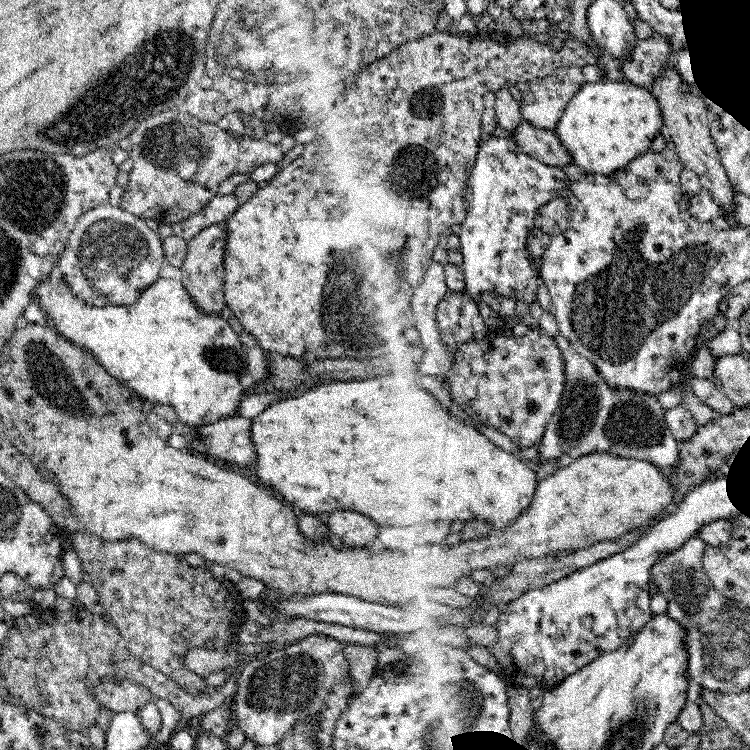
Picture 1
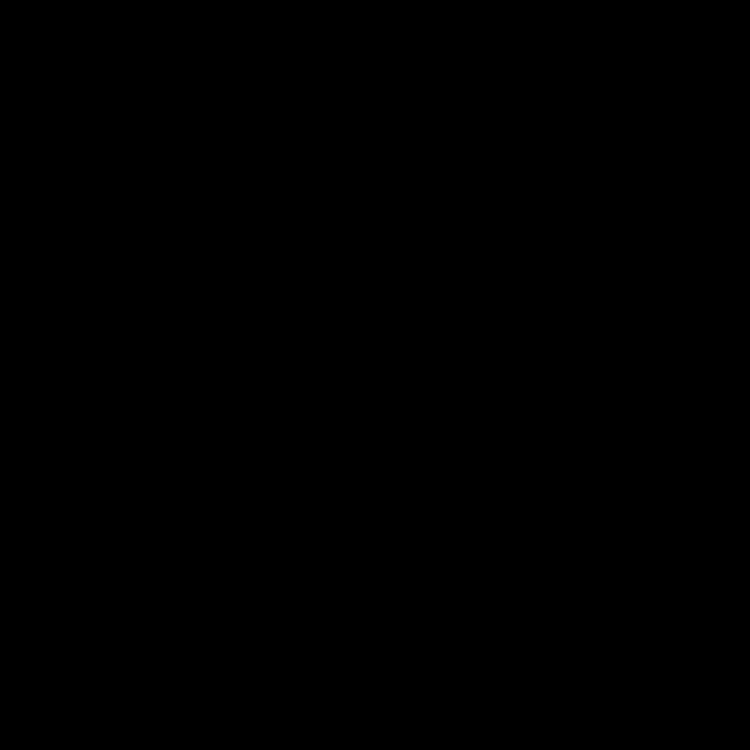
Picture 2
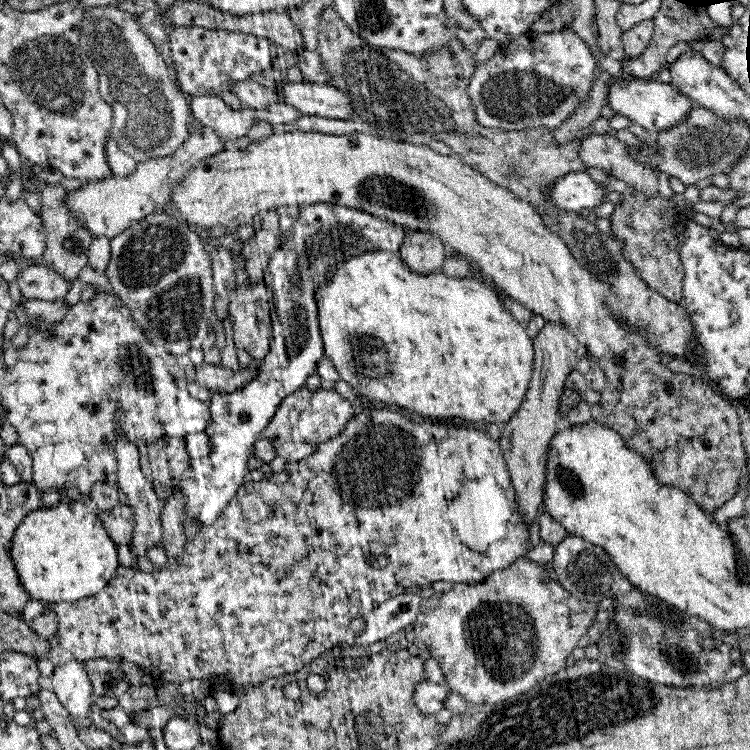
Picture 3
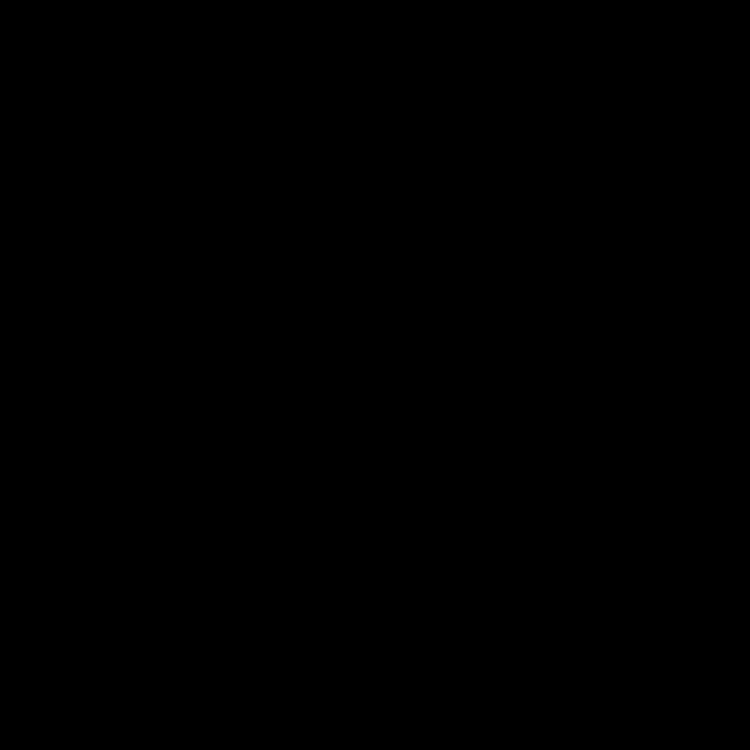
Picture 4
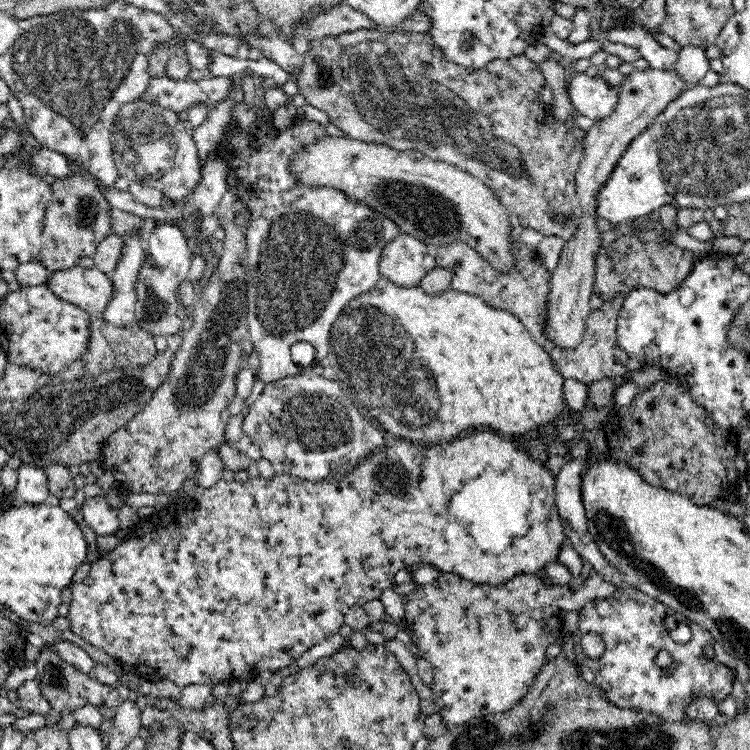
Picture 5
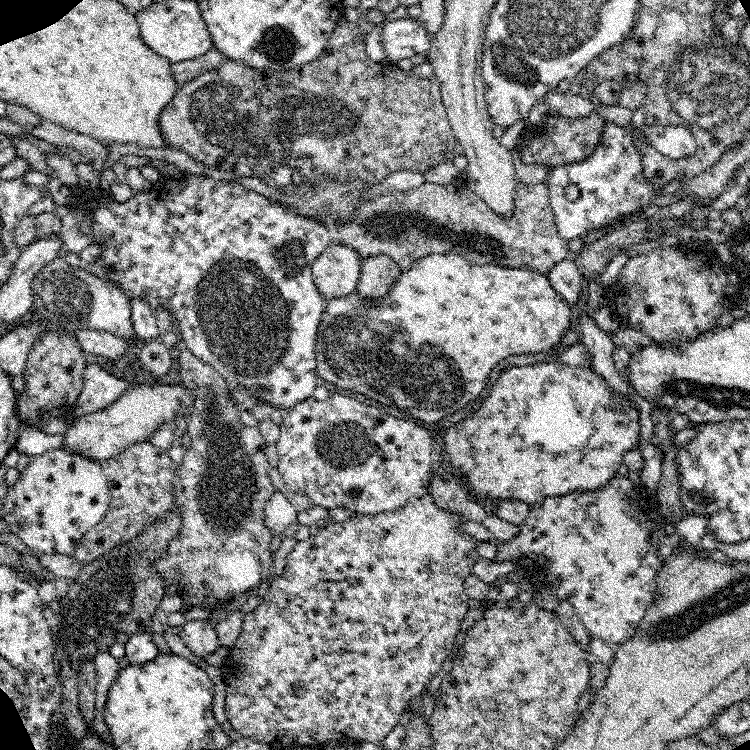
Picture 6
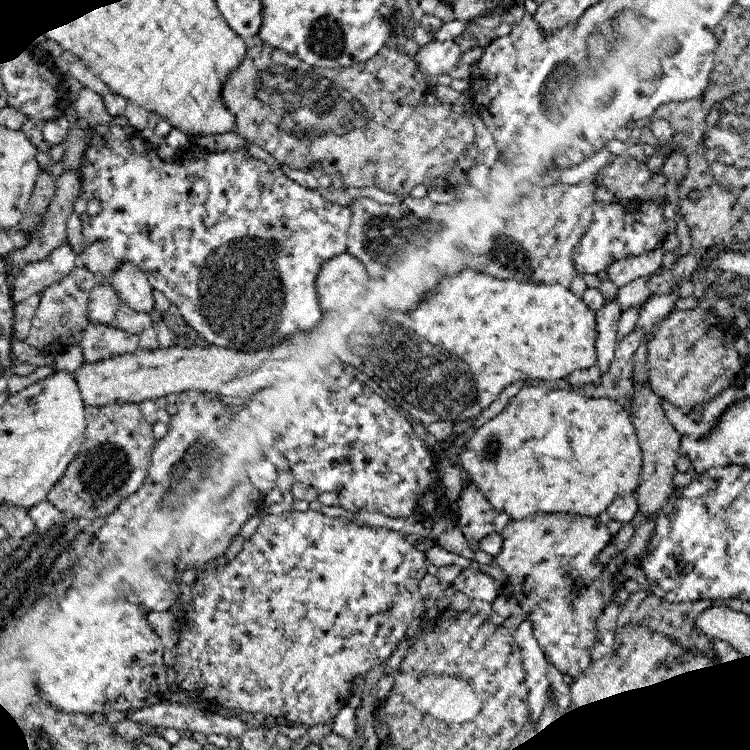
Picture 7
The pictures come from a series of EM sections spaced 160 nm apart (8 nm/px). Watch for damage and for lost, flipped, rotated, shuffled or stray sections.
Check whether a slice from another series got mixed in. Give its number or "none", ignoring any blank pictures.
none

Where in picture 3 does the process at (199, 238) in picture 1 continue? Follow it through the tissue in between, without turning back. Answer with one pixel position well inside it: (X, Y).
(525, 439)

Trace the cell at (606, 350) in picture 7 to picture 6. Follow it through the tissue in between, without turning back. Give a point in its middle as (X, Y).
(599, 345)

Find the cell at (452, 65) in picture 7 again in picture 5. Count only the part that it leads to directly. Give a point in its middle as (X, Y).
(592, 97)

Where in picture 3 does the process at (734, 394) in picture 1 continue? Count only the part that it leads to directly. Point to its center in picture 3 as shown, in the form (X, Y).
(41, 283)

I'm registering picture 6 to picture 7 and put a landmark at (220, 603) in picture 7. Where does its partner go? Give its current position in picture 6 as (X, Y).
(262, 638)

